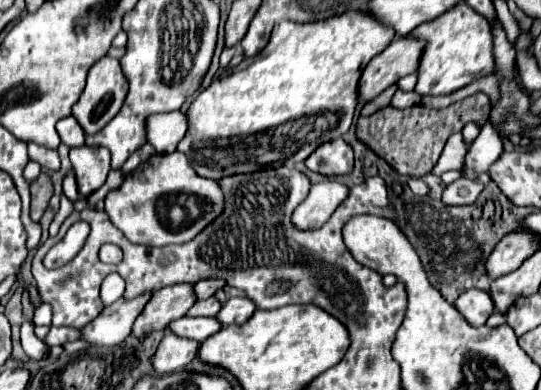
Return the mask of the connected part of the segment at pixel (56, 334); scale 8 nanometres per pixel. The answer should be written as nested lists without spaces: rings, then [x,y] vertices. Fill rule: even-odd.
[[[50,328],[50,332],[48,332],[48,336],[44,338],[50,346],[60,346],[60,344],[64,344],[64,342],[68,342],[68,340],[78,340],[80,338],[80,332],[78,330],[74,330],[74,328]]]

